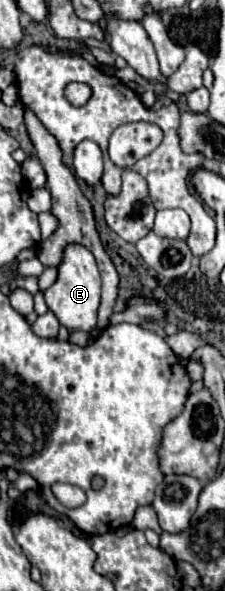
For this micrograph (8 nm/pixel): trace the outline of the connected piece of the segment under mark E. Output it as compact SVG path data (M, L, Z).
M68 245L64 259L58 265L58 279L52 287L44 291L48 309L58 317L58 321L70 331L94 331L98 325L98 307L100 307L100 271L96 267L94 255L80 245Z

